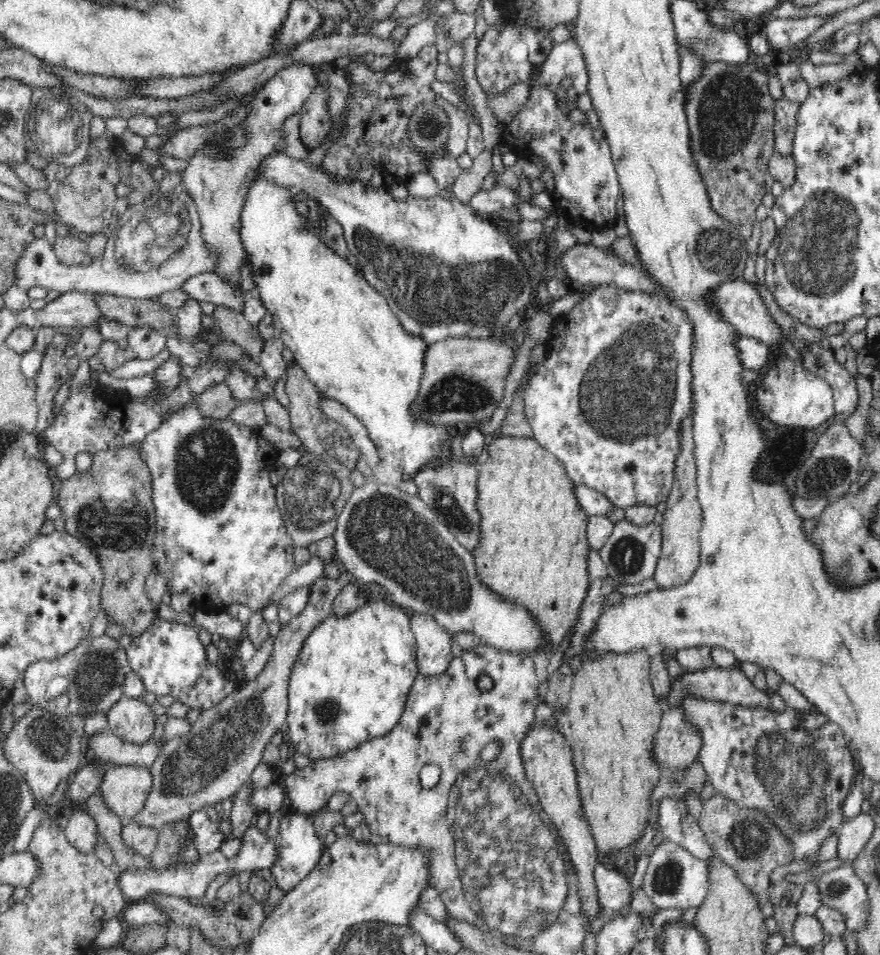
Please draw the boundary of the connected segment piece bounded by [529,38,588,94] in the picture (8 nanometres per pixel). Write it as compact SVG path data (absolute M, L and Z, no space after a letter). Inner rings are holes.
M570 38L562 43L554 43L546 62L540 72L529 82L529 86L545 86L555 90L560 80L570 77L573 88L578 94L587 92L588 72L584 63L584 55L577 41Z

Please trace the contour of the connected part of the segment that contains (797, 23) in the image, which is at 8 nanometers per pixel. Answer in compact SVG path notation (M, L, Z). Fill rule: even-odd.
M806 16L806 18L774 18L764 26L764 35L777 52L793 46L801 46L829 16Z

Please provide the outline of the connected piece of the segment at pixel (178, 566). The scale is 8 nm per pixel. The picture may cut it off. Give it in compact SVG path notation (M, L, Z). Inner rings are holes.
M194 402L184 404L182 409L167 418L140 446L142 446L142 450L139 450L141 458L153 475L152 503L154 503L156 509L156 535L150 556L153 568L158 569L167 579L166 588L169 587L171 594L174 594L174 592L187 592L192 595L192 598L208 599L216 609L219 606L224 605L227 607L231 603L238 602L238 604L248 606L252 611L261 611L269 602L270 596L278 590L278 587L296 567L294 557L292 557L295 549L294 541L286 531L284 521L277 507L275 486L272 486L272 480L270 480L270 473L276 467L276 459L279 457L280 452L265 437L262 437L257 430L236 425L234 421L230 421L229 417L225 418L225 420L202 417L202 413L198 411L198 407Z

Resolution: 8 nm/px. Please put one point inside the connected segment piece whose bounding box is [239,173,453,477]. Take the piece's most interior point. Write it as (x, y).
(342, 332)

